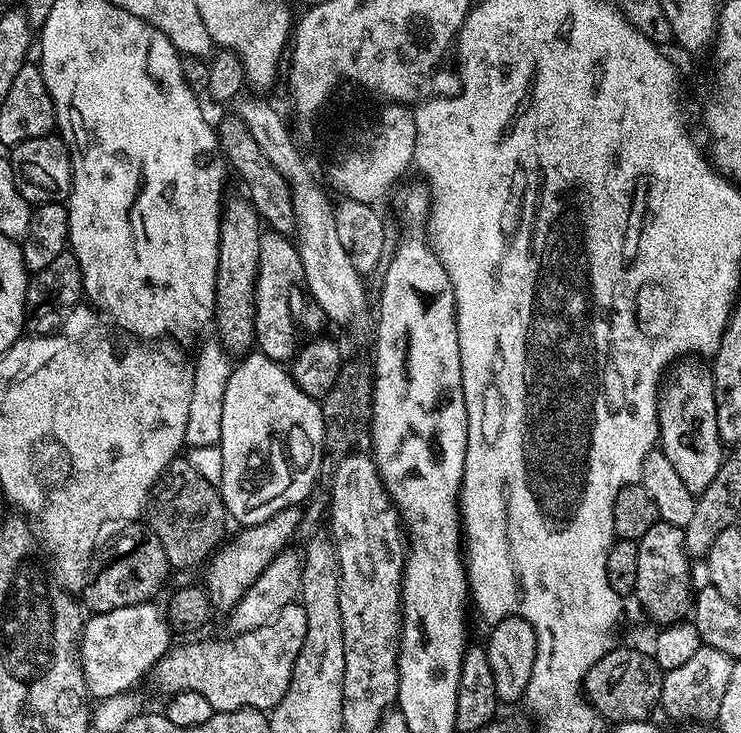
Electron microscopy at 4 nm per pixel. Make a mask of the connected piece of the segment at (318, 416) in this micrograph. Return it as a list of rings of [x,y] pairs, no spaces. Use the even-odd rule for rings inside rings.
[[[253,350],[243,357],[244,360],[235,365],[230,374],[230,382],[226,382],[226,398],[222,402],[222,438],[219,447],[222,450],[222,478],[219,482],[220,496],[224,500],[224,508],[233,521],[237,520],[237,525],[247,526],[249,524],[257,524],[258,522],[266,522],[266,518],[270,518],[274,514],[278,514],[278,510],[286,510],[303,505],[308,499],[311,486],[319,474],[319,463],[322,462],[323,456],[323,410],[321,401],[310,398],[300,389],[292,380],[291,371],[283,363],[263,356],[259,350]]]

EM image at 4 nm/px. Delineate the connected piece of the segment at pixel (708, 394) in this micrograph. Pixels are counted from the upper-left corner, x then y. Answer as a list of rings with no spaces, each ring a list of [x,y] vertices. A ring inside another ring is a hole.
[[[680,362],[671,369],[666,383],[658,392],[658,422],[660,423],[659,451],[670,458],[678,478],[686,490],[698,494],[714,482],[714,474],[724,464],[725,445],[718,434],[716,421],[716,395],[712,385],[712,373],[700,364]]]

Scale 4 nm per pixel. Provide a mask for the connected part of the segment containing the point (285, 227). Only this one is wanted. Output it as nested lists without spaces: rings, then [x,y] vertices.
[[[229,114],[221,124],[215,125],[215,129],[216,136],[220,139],[220,151],[223,152],[224,159],[230,165],[231,171],[235,175],[237,172],[244,179],[244,184],[248,187],[246,195],[255,206],[261,221],[271,231],[285,234],[295,233],[296,215],[290,186],[286,182],[286,178],[282,178],[282,174],[278,174],[278,170],[274,170],[274,166],[270,166],[270,158],[266,158],[266,154],[262,154],[262,150],[258,150],[258,142],[254,138],[254,134],[250,134],[246,122],[242,122],[240,117],[235,114]]]

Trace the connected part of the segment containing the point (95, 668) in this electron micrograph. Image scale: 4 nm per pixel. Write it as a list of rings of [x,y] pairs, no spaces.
[[[149,602],[122,606],[118,610],[89,615],[85,619],[78,655],[84,671],[84,685],[93,697],[117,696],[120,692],[135,689],[135,684],[143,676],[145,679],[168,653],[174,632],[168,623],[165,609],[158,605]]]

